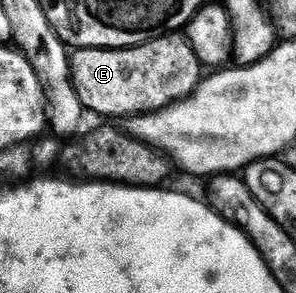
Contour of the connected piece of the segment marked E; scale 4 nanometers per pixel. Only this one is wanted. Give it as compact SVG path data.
M183 33L164 34L141 46L127 46L124 50L73 49L70 54L72 83L82 100L85 111L101 114L104 118L131 120L143 114L154 114L188 98L202 81L202 67L194 48Z

